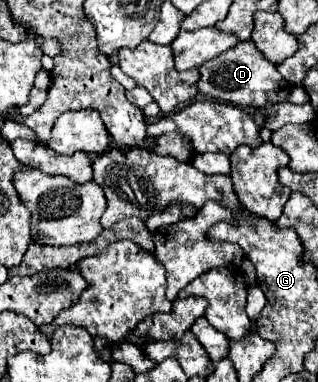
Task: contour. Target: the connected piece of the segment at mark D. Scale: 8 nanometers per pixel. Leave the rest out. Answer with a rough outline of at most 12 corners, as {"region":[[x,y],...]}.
{"region":[[252,40],[200,68],[198,90],[258,108],[292,86]]}

